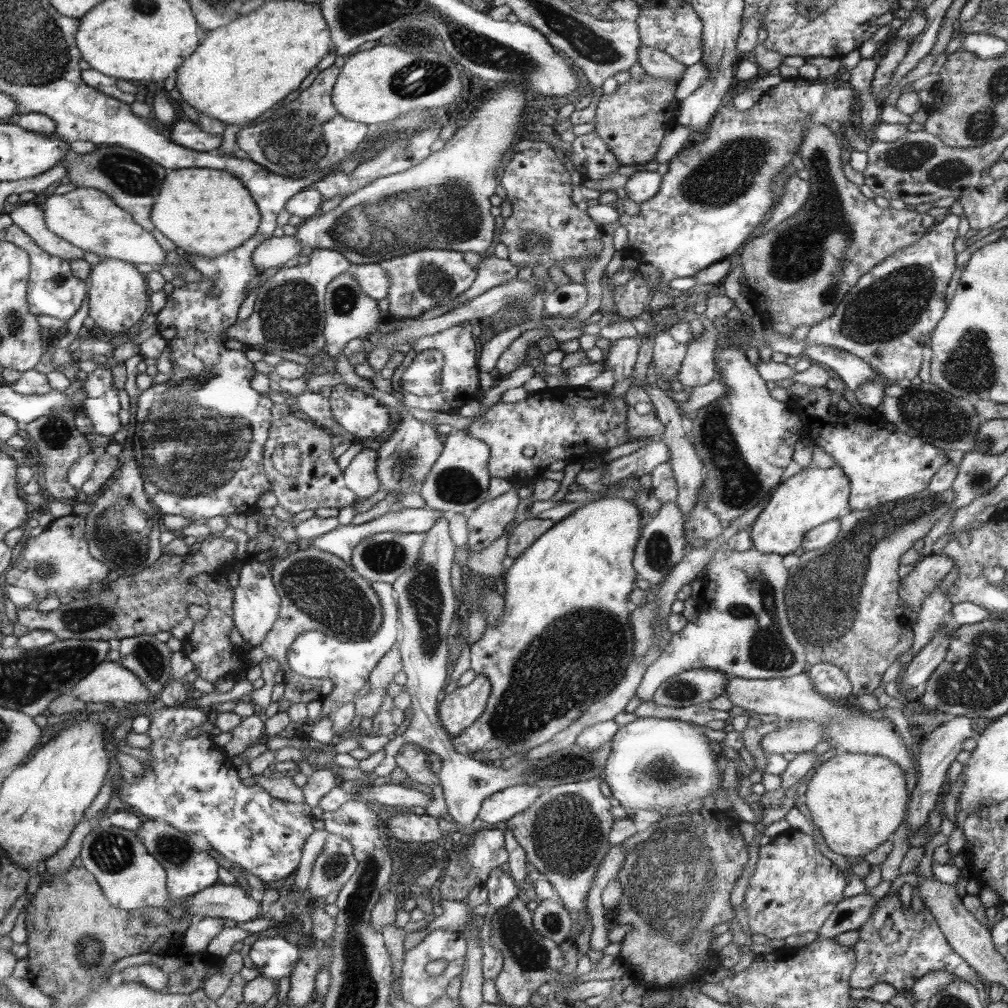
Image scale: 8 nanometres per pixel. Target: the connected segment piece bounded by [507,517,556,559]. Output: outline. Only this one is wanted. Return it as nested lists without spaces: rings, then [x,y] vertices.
[[[530,518],[520,522],[512,529],[512,534],[507,542],[507,555],[510,558],[518,558],[535,543],[535,540],[546,533],[546,530],[551,530],[555,526],[555,522],[547,519]]]

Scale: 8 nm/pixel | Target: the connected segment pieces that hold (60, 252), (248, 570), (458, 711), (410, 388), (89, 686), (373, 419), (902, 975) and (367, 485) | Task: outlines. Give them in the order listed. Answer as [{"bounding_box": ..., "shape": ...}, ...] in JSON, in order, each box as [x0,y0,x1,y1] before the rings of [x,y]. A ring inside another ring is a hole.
[{"bounding_box":[10,202,84,262],"shape":[[[21,202],[14,211],[10,213],[14,222],[32,238],[36,244],[51,253],[52,256],[59,256],[68,262],[72,259],[84,258],[84,250],[59,238],[51,232],[44,220],[44,211],[40,206],[31,202]]]},{"bounding_box":[233,563,281,648],"shape":[[[244,563],[238,572],[238,586],[233,592],[233,626],[251,648],[262,644],[266,633],[272,628],[280,612],[281,598],[271,576],[270,563]]]},{"bounding_box":[439,675,492,737],"shape":[[[477,675],[466,687],[457,688],[441,698],[439,718],[444,730],[452,737],[472,727],[487,711],[492,685],[487,677]]]},{"bounding_box":[402,348,444,397],"shape":[[[436,348],[419,352],[402,373],[402,389],[420,397],[434,396],[442,390],[441,372],[444,363],[444,354]]]},{"bounding_box":[71,660,150,703],"shape":[[[106,660],[94,671],[76,683],[71,694],[85,703],[91,702],[144,702],[150,690],[144,682],[116,661]]]},{"bounding_box":[328,383,390,438],"shape":[[[345,383],[332,387],[328,397],[334,422],[354,438],[378,438],[390,426],[388,410],[376,399]]]},{"bounding_box":[850,891,978,993],"shape":[[[898,891],[880,898],[870,918],[857,931],[858,942],[851,947],[856,952],[856,968],[850,979],[853,989],[870,989],[878,982],[886,982],[894,986],[899,993],[910,992],[925,975],[936,970],[950,972],[960,980],[971,983],[978,981],[976,972],[951,948],[950,942],[944,937],[942,929],[929,910],[926,907],[920,912],[914,912],[911,907],[904,909]]]},{"bounding_box":[343,449,382,499],"shape":[[[364,449],[344,470],[343,476],[346,478],[347,488],[351,489],[359,499],[371,497],[382,489],[375,472],[376,458],[376,451]]]}]

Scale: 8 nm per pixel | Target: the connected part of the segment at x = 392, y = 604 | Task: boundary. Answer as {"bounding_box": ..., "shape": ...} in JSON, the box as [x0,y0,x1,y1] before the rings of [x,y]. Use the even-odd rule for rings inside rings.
{"bounding_box":[287,582,403,716],"shape":[[[375,582],[372,584],[379,600],[383,604],[383,626],[380,626],[372,638],[360,642],[342,642],[339,638],[329,638],[318,631],[306,631],[296,638],[288,651],[287,659],[292,669],[309,679],[330,679],[334,688],[322,700],[323,716],[332,716],[337,708],[352,701],[354,694],[364,684],[369,682],[370,671],[382,660],[382,657],[396,646],[402,636],[403,624],[399,620],[398,597],[393,589],[393,584],[388,582]]]}

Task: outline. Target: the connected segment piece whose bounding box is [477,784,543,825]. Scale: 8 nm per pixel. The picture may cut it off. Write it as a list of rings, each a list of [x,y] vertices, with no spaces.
[[[516,784],[516,786],[504,788],[482,801],[477,817],[484,825],[487,822],[491,825],[497,822],[506,823],[512,815],[534,804],[534,801],[542,794],[542,790],[540,786],[530,786],[530,784]]]

